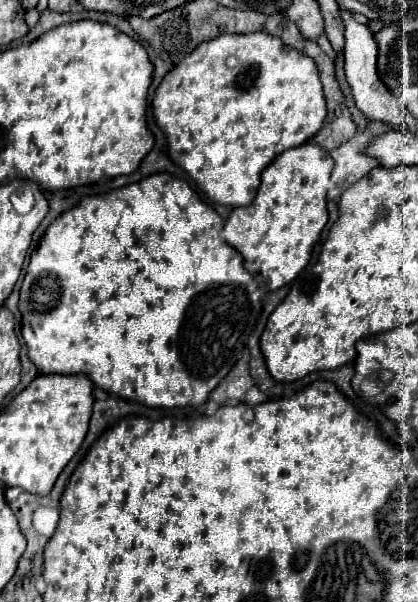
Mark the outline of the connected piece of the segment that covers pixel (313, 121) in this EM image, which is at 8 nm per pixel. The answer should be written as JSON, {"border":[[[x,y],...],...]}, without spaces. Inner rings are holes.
{"border":[[[254,32],[254,34],[222,34],[210,42],[202,42],[200,46],[194,48],[192,54],[188,54],[184,60],[180,60],[160,82],[160,86],[156,88],[154,100],[152,100],[152,112],[156,118],[158,128],[166,134],[168,140],[168,156],[174,164],[178,164],[180,168],[184,168],[190,178],[196,182],[196,186],[216,204],[224,204],[224,206],[248,206],[252,204],[258,184],[260,184],[260,172],[274,160],[274,156],[278,156],[280,152],[288,150],[288,148],[296,148],[304,142],[308,142],[318,130],[320,124],[324,122],[324,114],[326,114],[326,100],[322,96],[322,84],[320,84],[320,76],[318,76],[318,68],[314,64],[314,60],[304,58],[304,54],[296,52],[294,48],[288,48],[286,44],[282,44],[280,38],[270,36],[268,32]],[[228,56],[236,56],[238,58],[238,66],[236,68],[226,68],[224,60]]]}

